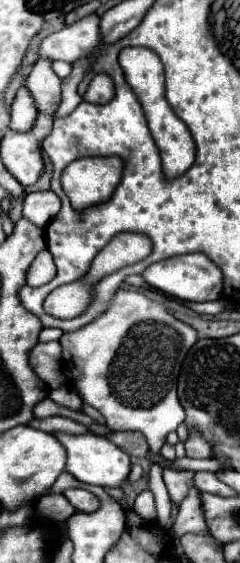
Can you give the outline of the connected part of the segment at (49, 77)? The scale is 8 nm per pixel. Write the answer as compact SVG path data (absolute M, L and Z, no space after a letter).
M39 59L29 73L25 87L31 93L35 109L39 113L53 115L57 111L61 103L61 79L53 73L51 61Z

